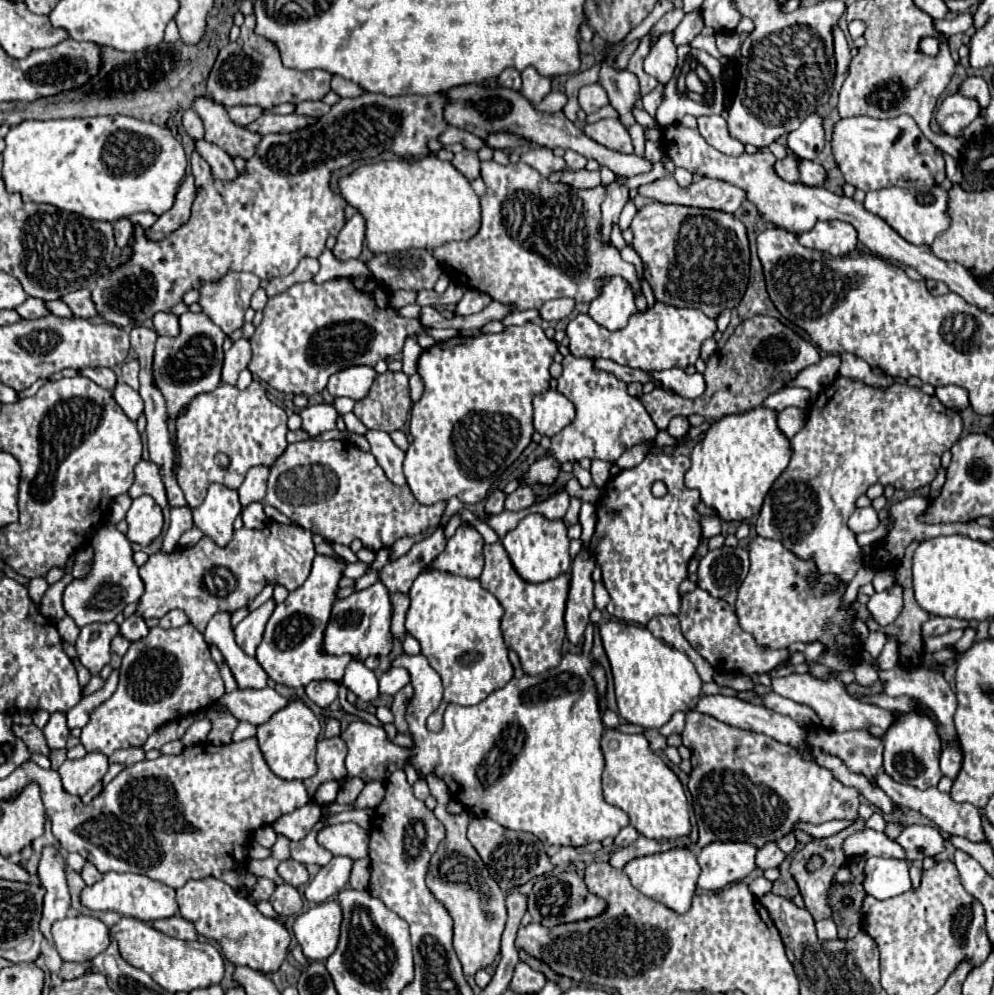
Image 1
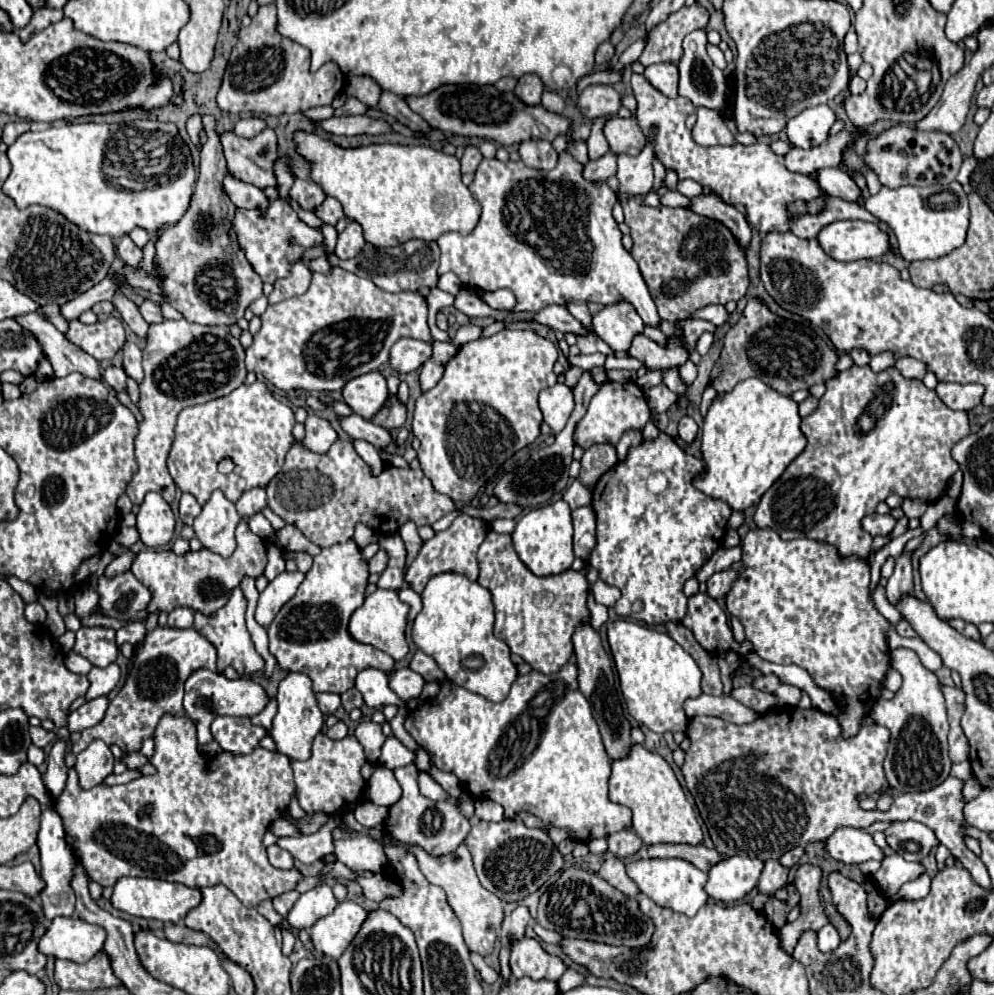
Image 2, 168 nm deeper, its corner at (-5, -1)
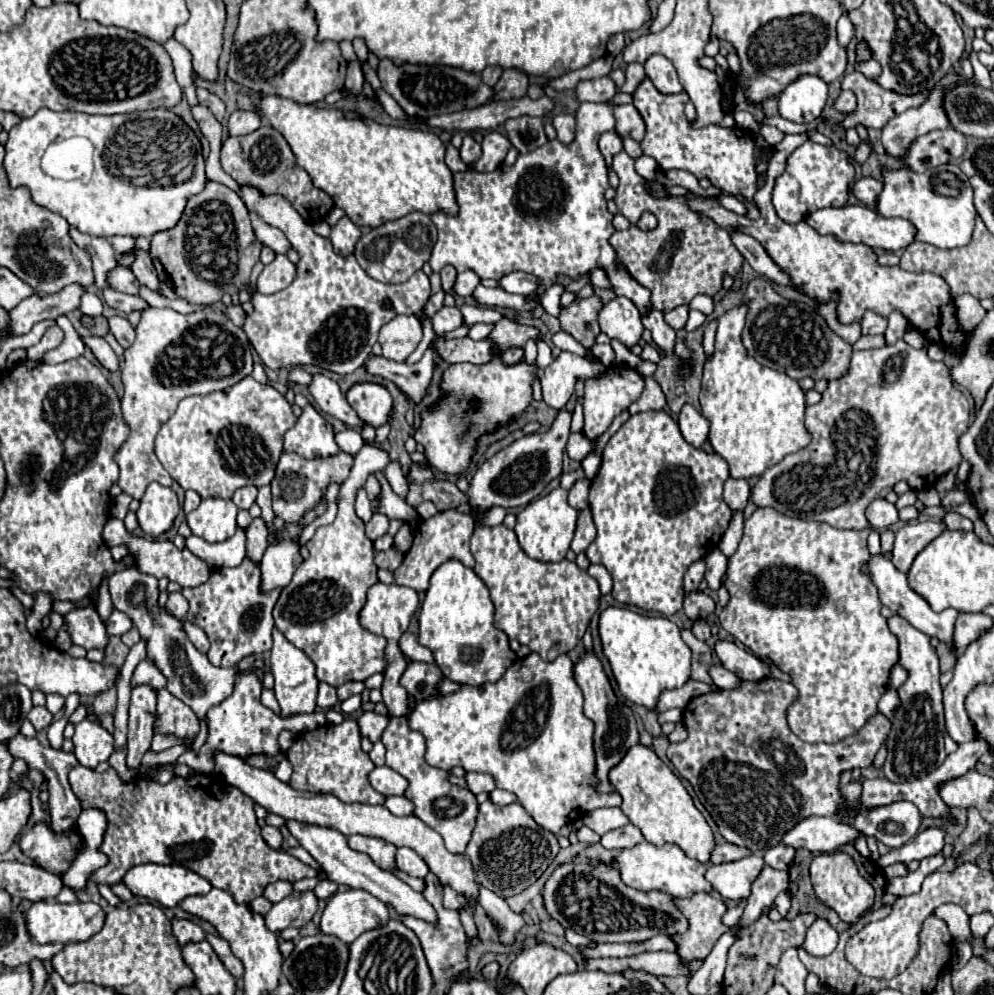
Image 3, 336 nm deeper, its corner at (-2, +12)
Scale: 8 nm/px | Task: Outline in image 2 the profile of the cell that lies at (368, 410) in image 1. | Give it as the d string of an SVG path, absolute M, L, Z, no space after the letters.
M389 399L373 423L383 425L385 429L395 429L405 423L405 413L407 413L407 409L399 399Z

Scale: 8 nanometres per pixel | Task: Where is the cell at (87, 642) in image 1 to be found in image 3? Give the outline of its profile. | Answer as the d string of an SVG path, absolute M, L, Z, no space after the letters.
M76 608L68 612L64 620L68 622L68 632L74 644L86 650L104 650L108 646L110 636L106 634L106 626L94 608Z

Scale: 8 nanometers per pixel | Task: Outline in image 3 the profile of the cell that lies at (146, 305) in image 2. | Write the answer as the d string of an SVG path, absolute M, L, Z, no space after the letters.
M118 266L118 268L110 274L108 282L110 282L110 288L114 288L114 290L120 290L120 292L124 292L124 294L134 294L134 296L138 296L140 282L136 280L136 276L132 276L132 270L130 270L130 268Z

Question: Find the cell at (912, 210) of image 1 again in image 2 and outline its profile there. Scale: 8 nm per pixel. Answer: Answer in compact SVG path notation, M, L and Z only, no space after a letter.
M957 181L929 187L881 187L881 191L871 195L863 207L895 233L899 253L905 261L945 257L965 243L969 229L969 201Z

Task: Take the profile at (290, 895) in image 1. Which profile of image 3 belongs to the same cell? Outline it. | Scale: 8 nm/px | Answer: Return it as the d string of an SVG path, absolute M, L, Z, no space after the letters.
M274 882L274 884L268 884L266 890L264 890L264 896L270 900L270 902L280 902L282 898L286 898L290 892L292 892L292 884L290 882Z

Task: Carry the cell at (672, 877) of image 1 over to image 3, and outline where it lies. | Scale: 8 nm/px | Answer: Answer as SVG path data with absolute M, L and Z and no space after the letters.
M640 842L636 848L626 848L616 856L614 868L618 868L622 880L636 888L636 890L660 890L670 896L680 896L680 898L690 898L696 892L710 892L712 886L704 878L706 864L700 864L698 860L688 858L676 844L664 844L664 846L654 846L650 842Z

